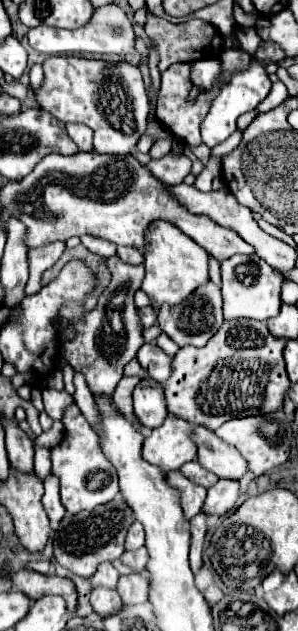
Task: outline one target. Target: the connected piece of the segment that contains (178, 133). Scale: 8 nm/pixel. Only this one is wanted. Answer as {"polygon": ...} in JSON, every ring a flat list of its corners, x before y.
{"polygon":[[173,64,169,66,163,74,161,74,161,90,159,90,159,100,157,100,157,110,155,116,159,118,161,124,169,126,169,130,174,136,188,146,198,146,202,143,200,125,207,115,211,106,211,100,217,96,217,88,211,92,200,93,197,100,193,104,187,102,187,94,189,94,191,86,189,86,189,64]]}

